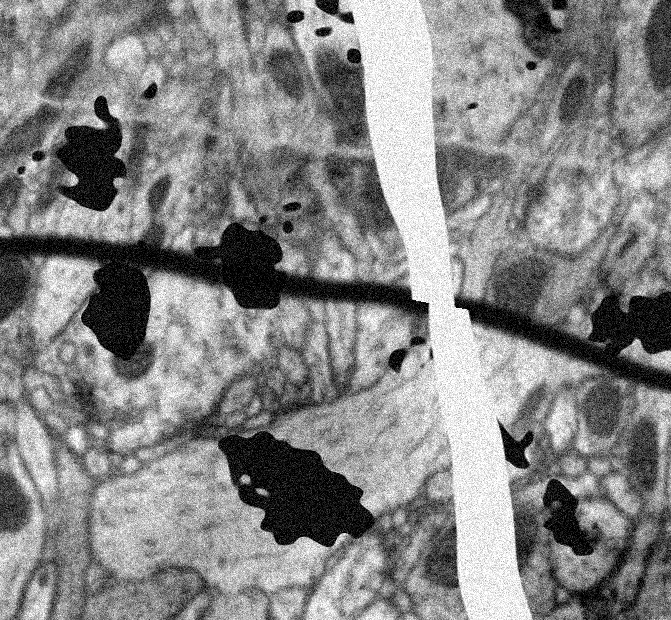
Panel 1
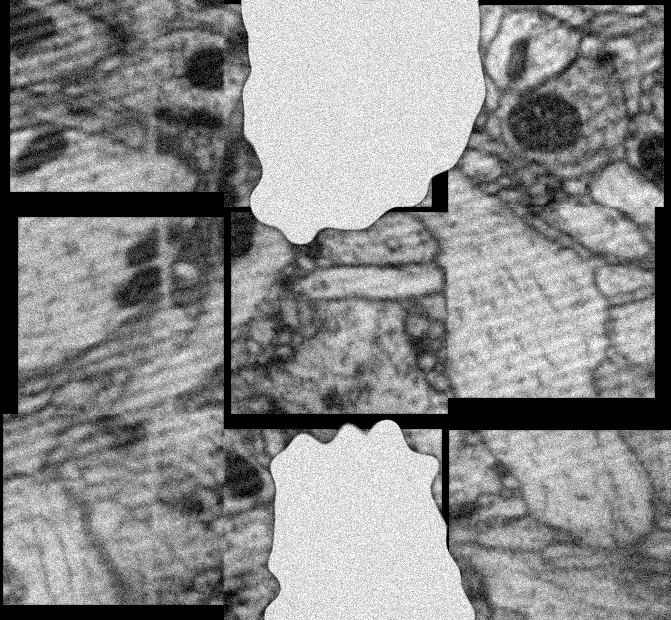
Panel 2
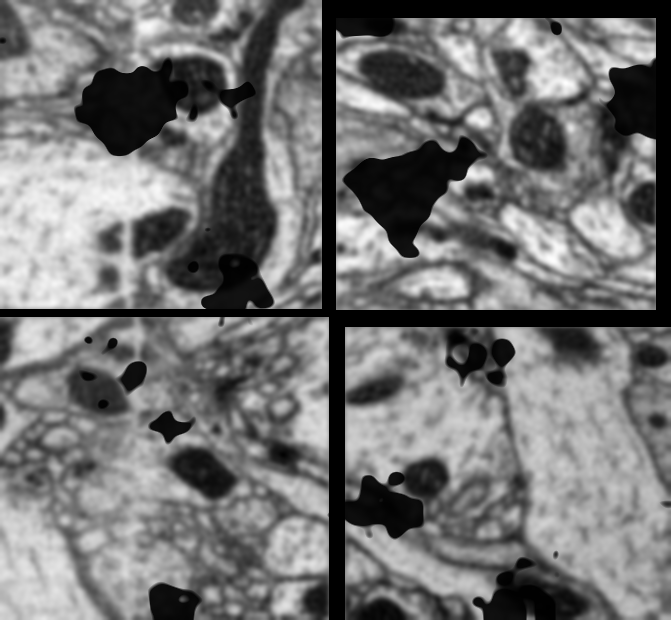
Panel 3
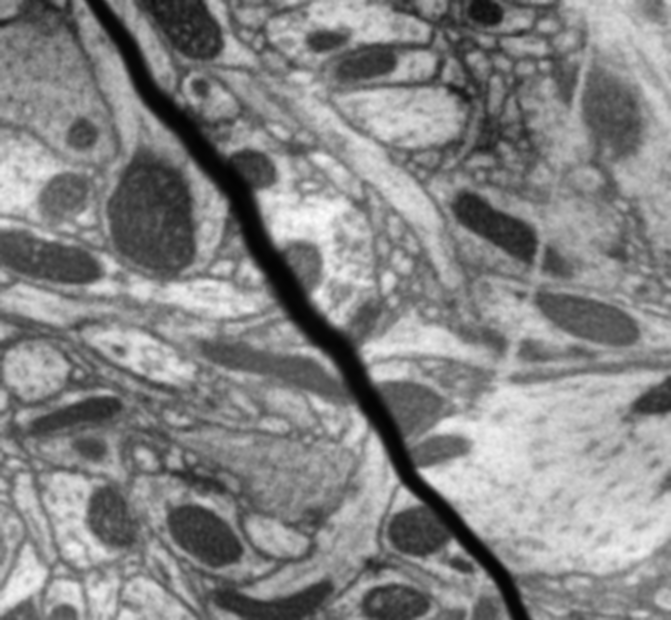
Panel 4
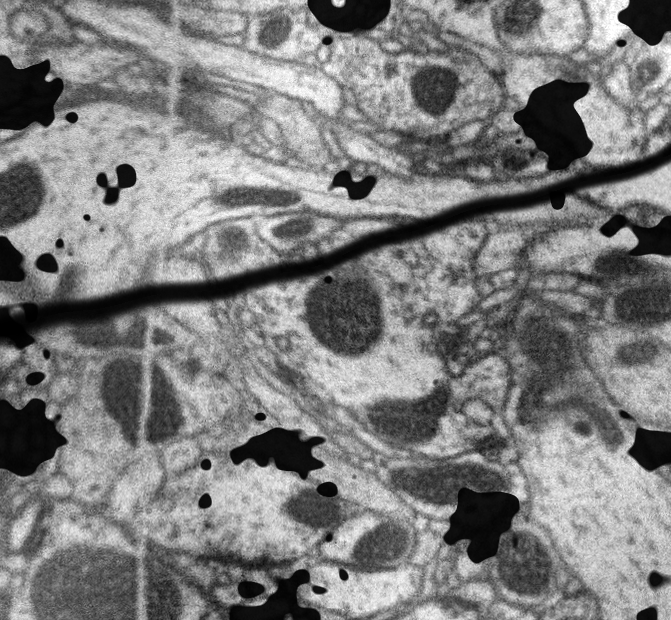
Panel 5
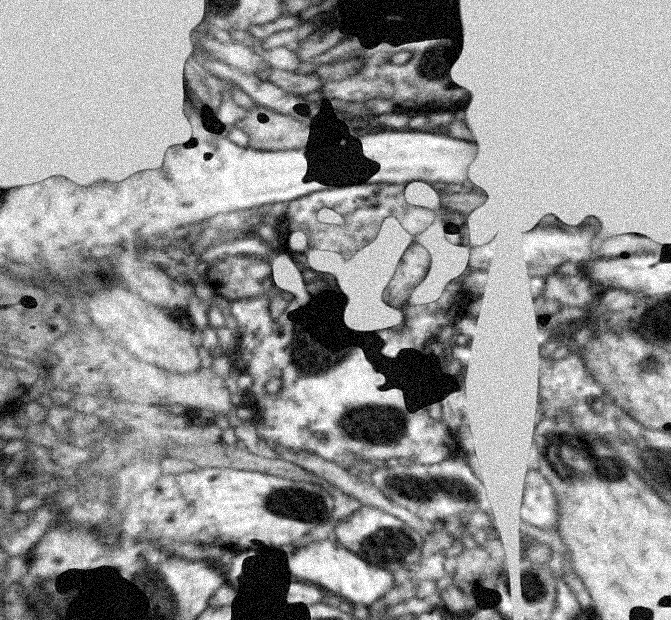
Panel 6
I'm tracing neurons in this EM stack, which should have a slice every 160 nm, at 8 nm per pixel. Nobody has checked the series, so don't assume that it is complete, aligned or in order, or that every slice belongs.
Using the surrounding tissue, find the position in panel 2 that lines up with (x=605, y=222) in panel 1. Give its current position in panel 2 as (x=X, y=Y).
(x=205, y=44)

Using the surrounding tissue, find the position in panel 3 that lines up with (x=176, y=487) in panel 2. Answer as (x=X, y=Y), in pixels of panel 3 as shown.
(x=154, y=517)

